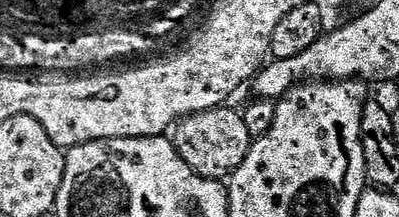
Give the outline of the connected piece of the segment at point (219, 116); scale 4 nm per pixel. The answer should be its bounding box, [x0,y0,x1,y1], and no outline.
[171,108,251,180]

